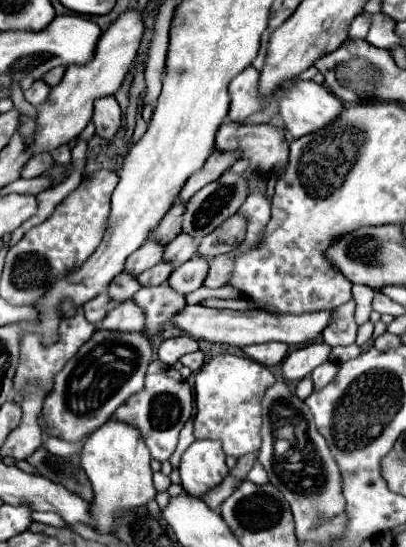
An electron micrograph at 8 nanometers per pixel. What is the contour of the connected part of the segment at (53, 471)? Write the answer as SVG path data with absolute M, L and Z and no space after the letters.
M37 448L27 458L27 462L31 466L35 466L41 476L45 476L51 482L57 482L57 484L65 486L67 490L79 494L85 502L89 502L93 498L93 490L91 490L91 484L89 484L87 476L85 476L85 472L81 468L73 468L69 464L69 460L53 456L45 448Z

